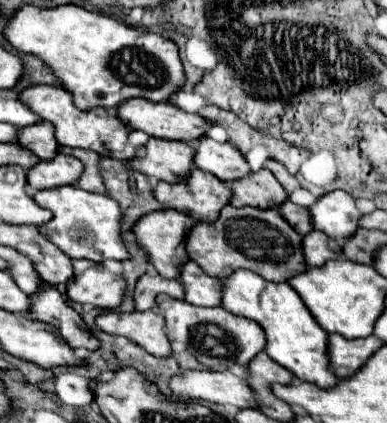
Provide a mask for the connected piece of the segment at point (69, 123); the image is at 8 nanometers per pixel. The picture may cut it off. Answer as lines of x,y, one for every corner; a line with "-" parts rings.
29,86
19,100
23,104
27,104
37,116
41,116
43,120
51,122
55,126
55,138
61,146
69,146
69,148
83,148
83,150
93,150
99,156
107,156
107,158
115,158
115,160
131,160
135,158
135,148
129,142
129,132
131,128
127,124
123,124
115,110
107,110
107,108
93,108
87,112
79,112
79,108
75,108
73,104
73,96
61,88
61,86

